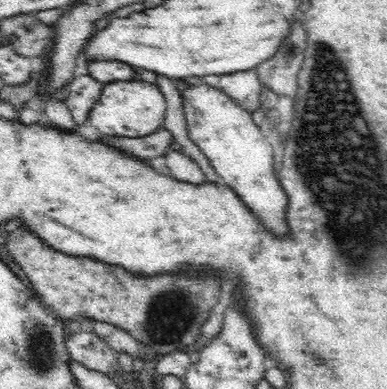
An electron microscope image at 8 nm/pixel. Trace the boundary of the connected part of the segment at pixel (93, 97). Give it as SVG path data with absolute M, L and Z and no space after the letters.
M88 74L74 76L68 87L68 96L64 100L66 108L77 125L82 125L84 120L88 121L87 110L98 100L103 84Z

